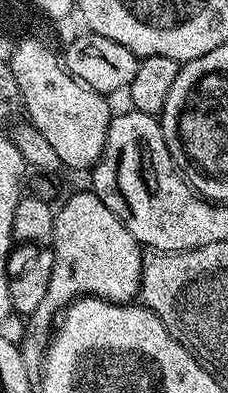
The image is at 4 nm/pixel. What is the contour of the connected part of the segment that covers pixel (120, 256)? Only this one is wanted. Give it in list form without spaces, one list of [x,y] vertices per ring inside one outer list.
[[[85,188],[78,194],[73,194],[55,213],[55,236],[53,237],[53,267],[51,268],[51,284],[47,284],[47,292],[35,308],[33,314],[28,315],[25,323],[25,338],[20,343],[23,364],[30,375],[40,375],[45,360],[45,352],[49,348],[49,339],[55,329],[55,323],[66,306],[83,297],[102,298],[104,302],[119,302],[129,304],[141,292],[141,256],[143,247],[140,242],[127,232],[123,220],[92,189]]]

